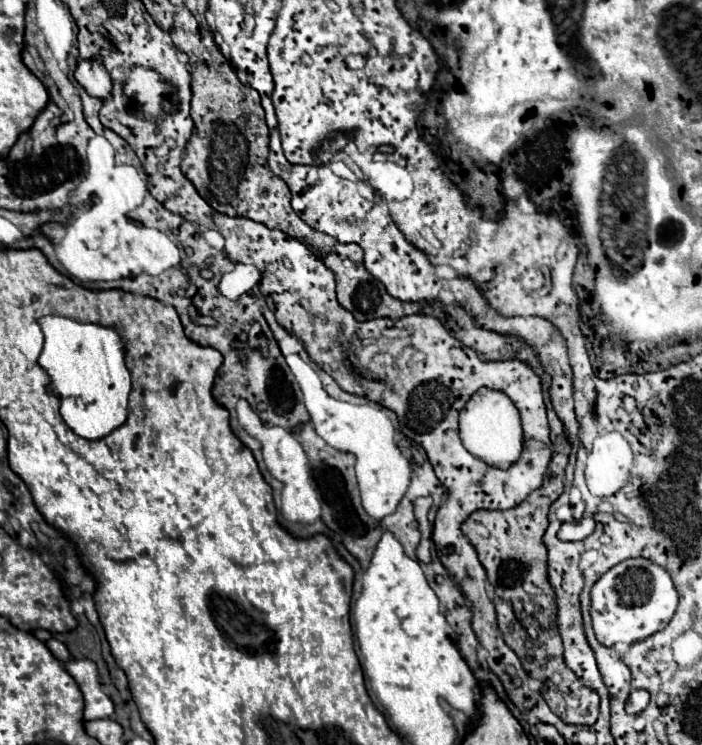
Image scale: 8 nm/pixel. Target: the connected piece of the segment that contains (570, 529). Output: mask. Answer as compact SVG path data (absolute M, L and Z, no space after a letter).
M582 517L574 523L562 523L558 531L560 541L582 541L594 531L594 519L592 517Z

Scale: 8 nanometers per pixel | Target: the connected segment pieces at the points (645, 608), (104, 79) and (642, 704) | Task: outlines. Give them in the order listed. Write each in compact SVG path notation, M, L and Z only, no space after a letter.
M642 557L626 559L612 567L608 573L604 573L592 587L590 597L592 597L590 607L592 627L596 639L606 647L612 647L618 641L622 643L644 641L646 637L664 629L678 607L678 593L674 589L670 575L662 567Z
M82 59L74 71L74 77L92 97L104 101L112 93L112 79L100 61Z
M638 689L638 691L630 691L630 695L628 695L628 699L626 699L626 713L630 713L630 715L638 715L640 711L646 709L648 699L650 699L650 695L648 695L646 691L642 691L642 689Z

